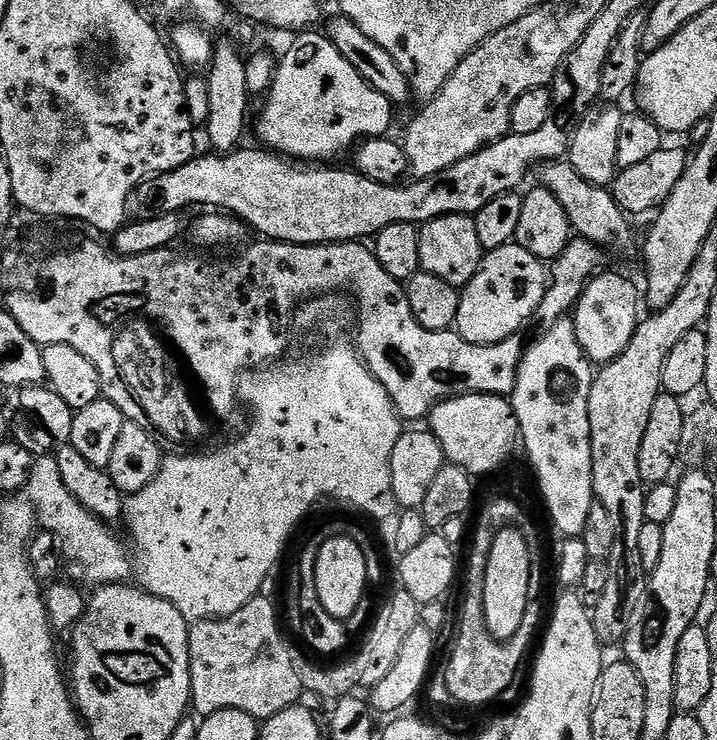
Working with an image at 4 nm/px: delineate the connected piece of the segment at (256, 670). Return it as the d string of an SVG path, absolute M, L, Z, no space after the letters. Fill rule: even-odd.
M257 596L246 602L238 614L230 614L214 620L197 620L189 627L191 707L197 717L213 716L222 710L242 710L257 722L268 720L274 714L301 703L302 689L294 662L297 657L288 649L280 633L280 620L276 617L275 603Z

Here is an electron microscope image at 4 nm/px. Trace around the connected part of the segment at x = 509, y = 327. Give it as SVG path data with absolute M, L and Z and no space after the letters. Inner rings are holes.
M515 242L502 246L498 250L487 253L480 262L480 269L474 274L469 284L464 285L460 292L460 305L454 325L460 337L471 344L501 344L506 338L517 335L520 327L531 321L538 310L538 302L542 302L544 292L550 283L545 261L539 260L530 250Z

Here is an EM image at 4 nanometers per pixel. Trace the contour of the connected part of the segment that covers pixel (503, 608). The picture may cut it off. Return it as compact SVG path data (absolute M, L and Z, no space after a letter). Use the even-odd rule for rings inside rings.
M515 527L503 528L495 533L490 546L489 562L486 563L485 594L482 606L485 608L485 622L495 640L512 640L526 618L532 592L532 560L534 553L526 538Z

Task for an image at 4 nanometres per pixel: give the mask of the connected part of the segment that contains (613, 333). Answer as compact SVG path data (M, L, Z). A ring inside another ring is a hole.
M608 272L597 273L589 280L576 305L572 319L575 322L576 341L592 363L603 366L625 352L640 321L638 314L639 287L628 278Z

